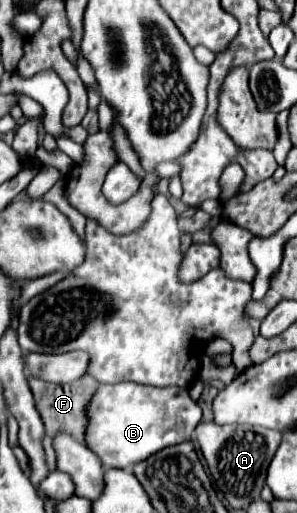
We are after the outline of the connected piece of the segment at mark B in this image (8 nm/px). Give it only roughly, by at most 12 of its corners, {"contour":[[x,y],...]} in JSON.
{"contour":[[100,384],[86,442],[132,468],[190,440],[202,408],[186,388]]}

